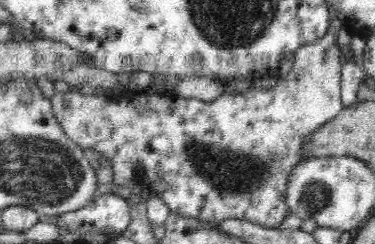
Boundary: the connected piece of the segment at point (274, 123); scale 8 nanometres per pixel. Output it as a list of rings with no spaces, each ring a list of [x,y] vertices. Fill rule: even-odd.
[[[335,16],[332,21],[325,38],[315,41],[315,43],[300,47],[296,51],[293,69],[291,72],[281,76],[274,88],[265,90],[255,85],[240,94],[231,94],[227,91],[223,92],[215,101],[207,101],[201,99],[185,99],[184,97],[172,95],[170,93],[157,93],[155,95],[145,95],[144,93],[136,93],[133,99],[121,99],[121,101],[111,101],[103,94],[85,94],[83,91],[74,89],[65,93],[54,93],[50,97],[52,110],[57,121],[61,124],[64,133],[78,146],[84,148],[90,154],[102,153],[112,164],[114,171],[114,184],[123,185],[127,181],[137,181],[141,185],[149,185],[155,190],[172,212],[179,213],[183,216],[198,219],[205,222],[222,222],[228,219],[240,219],[250,221],[266,228],[277,228],[281,222],[290,213],[290,207],[286,204],[286,189],[289,174],[295,166],[301,162],[307,161],[308,153],[304,151],[304,146],[309,141],[309,135],[315,135],[319,129],[330,122],[344,108],[341,101],[341,79],[342,67],[345,63],[347,53],[339,47],[337,43],[337,35],[342,28],[342,22]]]

